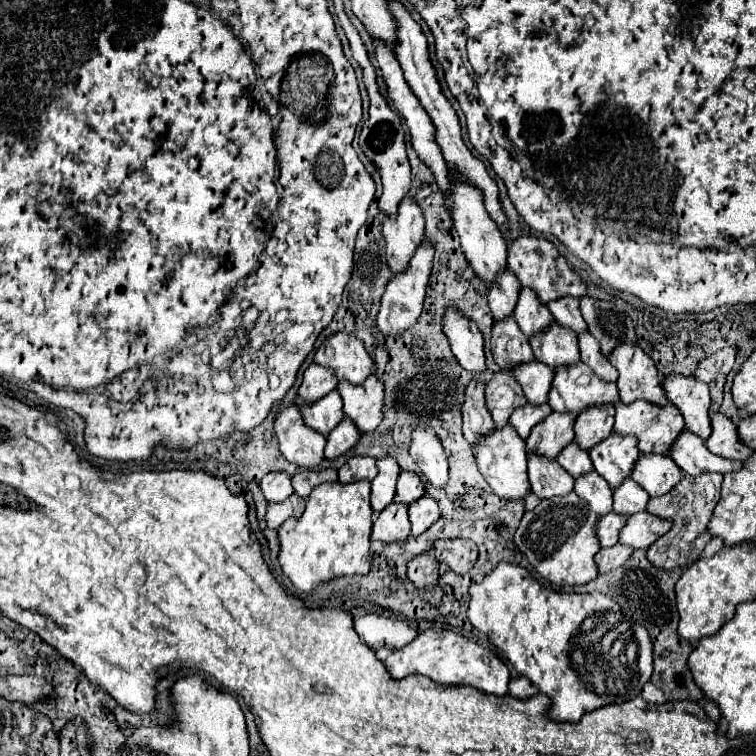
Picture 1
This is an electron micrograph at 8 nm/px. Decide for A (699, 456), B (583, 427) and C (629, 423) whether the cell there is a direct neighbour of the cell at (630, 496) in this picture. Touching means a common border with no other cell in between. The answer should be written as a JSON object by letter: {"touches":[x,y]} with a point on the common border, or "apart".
{"A":"apart","B":"apart","C":"apart"}

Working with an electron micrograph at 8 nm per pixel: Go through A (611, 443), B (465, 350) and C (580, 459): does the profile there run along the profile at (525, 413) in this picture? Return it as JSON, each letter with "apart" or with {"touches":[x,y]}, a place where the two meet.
{"A":"apart","B":"apart","C":"apart"}

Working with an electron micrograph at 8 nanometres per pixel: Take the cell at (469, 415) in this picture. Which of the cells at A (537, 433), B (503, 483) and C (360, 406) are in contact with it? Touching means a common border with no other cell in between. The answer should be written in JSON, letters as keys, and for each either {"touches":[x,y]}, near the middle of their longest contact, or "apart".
{"A":"apart","B":{"touches":[482,433]},"C":"apart"}

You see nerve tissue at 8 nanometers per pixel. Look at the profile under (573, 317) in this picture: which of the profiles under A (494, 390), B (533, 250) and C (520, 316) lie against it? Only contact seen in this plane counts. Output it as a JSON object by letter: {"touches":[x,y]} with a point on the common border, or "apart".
{"A":"apart","B":{"touches":[560,297]},"C":{"touches":[550,312]}}

